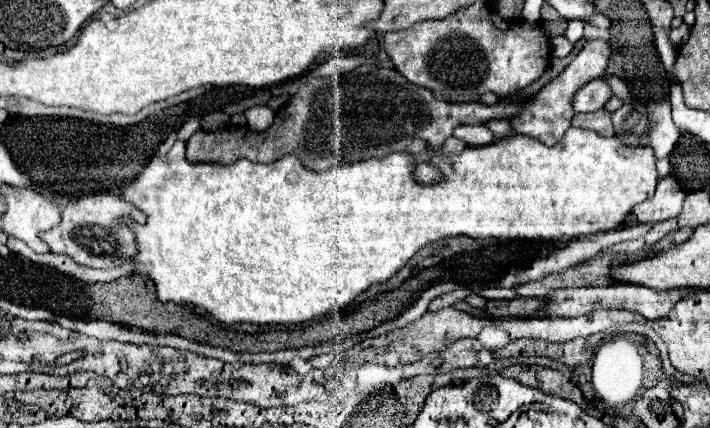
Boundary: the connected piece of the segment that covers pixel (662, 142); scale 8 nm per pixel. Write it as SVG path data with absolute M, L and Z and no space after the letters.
M666 99L660 101L650 101L648 103L632 103L632 105L624 105L618 111L612 113L614 119L614 131L616 137L620 141L624 141L630 147L652 147L658 159L664 159L670 155L670 151L674 149L678 137L680 137L680 129L674 125L672 115L670 115L670 103Z

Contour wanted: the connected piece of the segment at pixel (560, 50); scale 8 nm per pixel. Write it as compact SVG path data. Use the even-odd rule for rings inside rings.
M564 35L550 37L550 45L552 45L552 55L560 58L568 56L575 47L575 44L566 39Z

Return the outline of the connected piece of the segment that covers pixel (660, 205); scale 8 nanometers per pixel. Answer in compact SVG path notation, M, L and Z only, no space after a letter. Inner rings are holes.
M666 175L658 181L654 197L636 205L632 215L636 217L638 223L658 223L658 221L676 217L682 209L684 197L686 193L678 183L678 179L672 175Z

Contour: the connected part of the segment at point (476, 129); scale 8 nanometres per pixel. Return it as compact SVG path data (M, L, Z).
M458 125L454 129L454 137L464 139L470 147L478 147L478 145L488 145L494 141L494 135L490 129L486 129L484 125Z

